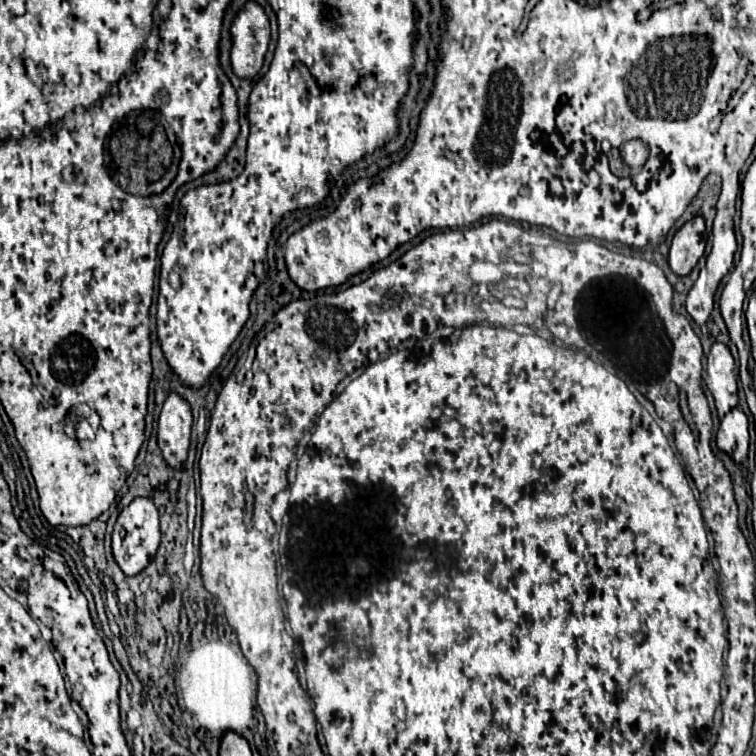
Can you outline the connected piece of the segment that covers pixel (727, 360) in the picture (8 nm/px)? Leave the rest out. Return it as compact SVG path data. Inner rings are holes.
M722 342L712 344L712 350L708 354L706 372L708 372L706 386L712 392L718 416L722 418L726 412L730 412L730 408L738 404L736 364L726 344Z

